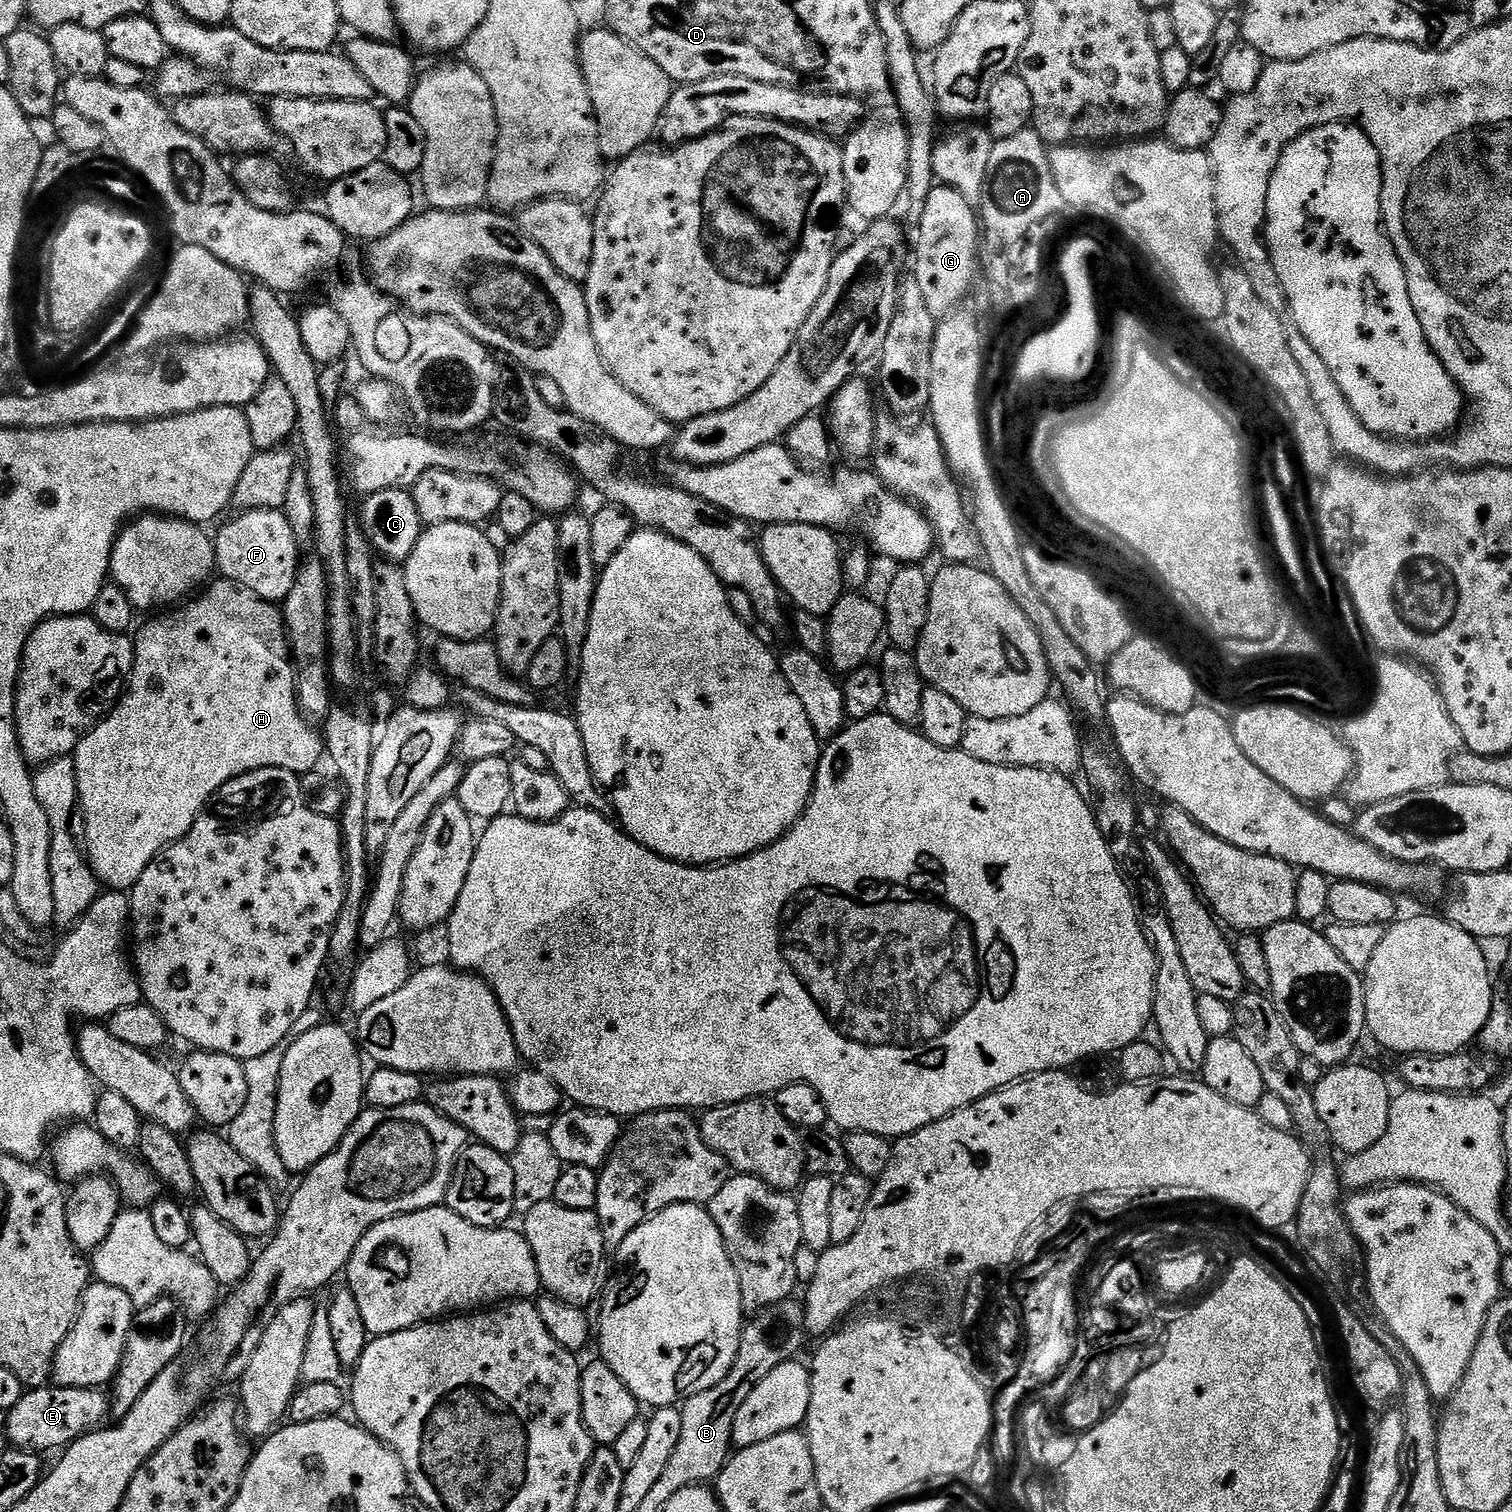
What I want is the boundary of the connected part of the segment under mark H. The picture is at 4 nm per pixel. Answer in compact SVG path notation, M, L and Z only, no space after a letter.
M216 578L213 579L211 583L203 589L203 591L199 594L193 595L187 602L181 603L179 606L173 607L171 610L165 611L163 614L157 616L160 616L157 620L150 621L140 633L138 633L139 631L135 633L134 643L136 645L136 653L134 654L134 662L132 663L132 675L128 678L126 691L121 695L116 707L113 708L112 711L96 725L96 727L91 728L91 730L86 733L74 753L74 759L76 761L76 799L78 801L78 816L79 819L80 816L84 819L84 836L82 832L82 847L84 855L89 866L92 868L92 873L96 875L96 879L100 881L101 885L103 885L105 889L123 893L127 893L136 885L138 878L142 878L142 870L146 870L146 866L150 866L150 862L157 856L157 854L159 854L159 852L169 848L175 840L180 840L187 834L187 832L189 832L190 829L192 829L194 822L198 818L198 814L202 809L204 809L208 799L222 786L226 786L228 782L247 774L247 772L258 771L263 768L285 768L286 770L297 774L304 774L304 772L310 771L311 768L319 762L320 756L322 760L322 757L325 755L324 741L321 733L317 731L317 729L315 732L315 730L311 728L313 725L310 723L309 717L305 716L304 713L300 711L300 703L296 701L296 669L292 662L288 634L284 631L284 617L281 609L277 607L273 601L258 598L252 592L247 592L245 588L240 587L239 584L232 583L230 580Z

